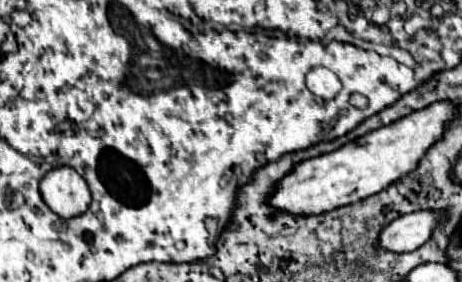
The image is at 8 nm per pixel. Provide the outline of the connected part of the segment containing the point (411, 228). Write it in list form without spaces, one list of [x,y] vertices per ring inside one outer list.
[[[426,209],[402,215],[384,227],[380,233],[380,245],[396,253],[416,251],[426,241],[430,241],[430,235],[440,227],[444,219],[444,213],[446,211],[442,209]]]

